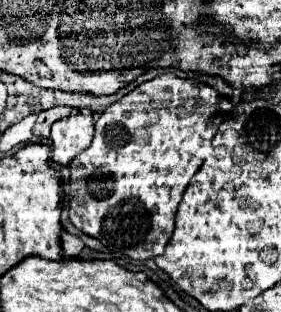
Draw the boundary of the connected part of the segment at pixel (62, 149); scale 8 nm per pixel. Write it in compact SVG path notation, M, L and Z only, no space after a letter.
M78 111L76 115L68 115L58 119L52 125L52 159L60 165L68 165L76 153L86 149L94 135L94 119L92 113Z

